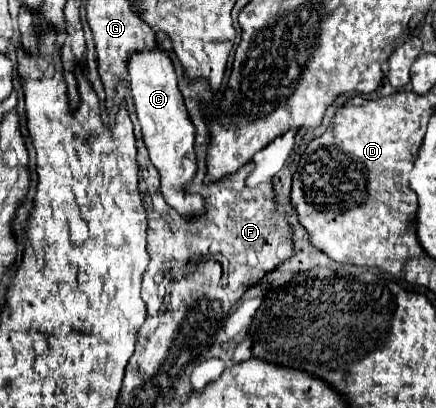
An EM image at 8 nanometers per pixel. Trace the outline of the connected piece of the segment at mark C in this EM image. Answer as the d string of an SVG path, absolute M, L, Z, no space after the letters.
M159 48L143 54L133 54L129 62L129 82L149 158L161 176L161 192L165 202L175 208L183 218L199 218L201 214L205 214L205 200L203 196L185 190L185 186L197 174L195 126L185 110L169 56Z

